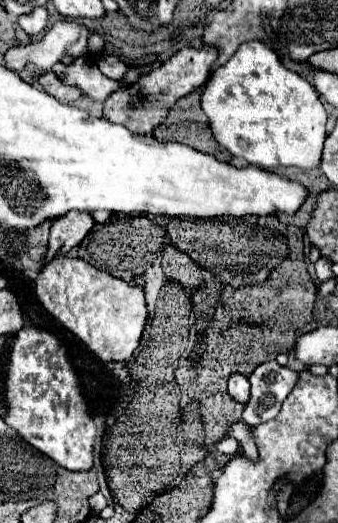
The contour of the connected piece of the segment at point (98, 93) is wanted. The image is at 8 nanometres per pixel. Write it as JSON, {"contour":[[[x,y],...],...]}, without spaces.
{"contour":[[[77,58],[71,66],[57,64],[53,72],[57,72],[69,86],[81,88],[85,96],[91,96],[93,100],[99,100],[99,102],[105,102],[107,96],[111,96],[111,92],[115,92],[117,88],[127,86],[103,76],[101,70],[95,64],[87,62],[85,58]]]}

